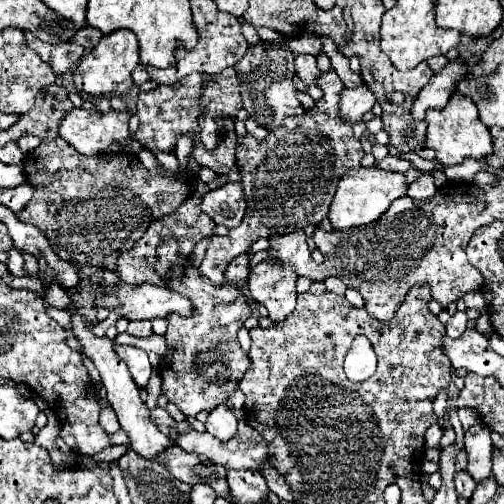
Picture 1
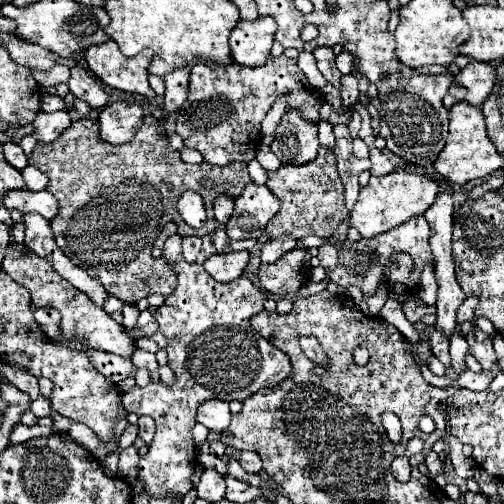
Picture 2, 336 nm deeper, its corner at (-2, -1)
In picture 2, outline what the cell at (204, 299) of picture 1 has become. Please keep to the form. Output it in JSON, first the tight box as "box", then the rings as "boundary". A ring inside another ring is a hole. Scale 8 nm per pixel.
{"box":[122,234,292,500],"boundary":[[[174,234],[164,244],[164,258],[178,274],[178,286],[172,296],[166,298],[164,306],[160,306],[154,314],[160,332],[168,338],[168,366],[172,368],[176,380],[172,384],[164,382],[150,382],[146,387],[135,385],[128,392],[122,394],[122,404],[126,412],[134,412],[138,416],[150,416],[156,422],[156,436],[150,442],[150,452],[140,458],[138,462],[138,480],[146,488],[150,496],[180,496],[180,500],[186,496],[186,492],[192,488],[192,474],[196,466],[196,446],[192,440],[192,428],[194,428],[194,416],[196,408],[208,400],[208,398],[220,398],[224,402],[232,400],[244,400],[250,394],[272,388],[288,378],[292,364],[288,356],[280,350],[276,350],[268,340],[264,340],[260,334],[256,334],[250,328],[250,318],[258,314],[264,308],[266,294],[258,290],[248,278],[240,276],[232,282],[216,282],[202,266],[188,264],[182,258],[180,250],[180,236]]]}

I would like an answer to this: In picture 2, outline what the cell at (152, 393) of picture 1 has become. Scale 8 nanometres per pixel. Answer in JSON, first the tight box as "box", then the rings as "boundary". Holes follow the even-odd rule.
{"box":[132,348,158,372],"boundary":[[[140,348],[134,350],[134,354],[132,354],[132,364],[134,364],[136,368],[148,368],[150,372],[158,370],[156,356],[150,354],[150,352],[146,352],[146,350],[140,350]]]}

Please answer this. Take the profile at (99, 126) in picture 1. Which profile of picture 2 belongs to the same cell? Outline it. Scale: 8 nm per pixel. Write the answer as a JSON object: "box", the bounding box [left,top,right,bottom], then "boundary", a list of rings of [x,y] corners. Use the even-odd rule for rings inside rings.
{"box":[100,102,142,146],"boundary":[[[114,102],[100,112],[100,136],[116,146],[126,144],[138,132],[142,120],[142,106],[132,102]]]}

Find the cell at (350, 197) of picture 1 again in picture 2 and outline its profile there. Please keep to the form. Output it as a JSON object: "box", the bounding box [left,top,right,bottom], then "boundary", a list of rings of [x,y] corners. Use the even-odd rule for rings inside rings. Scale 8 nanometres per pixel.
{"box":[350,172,440,238],"boundary":[[[392,172],[382,178],[370,178],[370,182],[360,188],[358,202],[350,214],[350,224],[362,234],[362,238],[374,238],[378,234],[388,232],[410,220],[412,216],[422,216],[440,194],[438,184],[420,174],[406,174],[406,172]]]}

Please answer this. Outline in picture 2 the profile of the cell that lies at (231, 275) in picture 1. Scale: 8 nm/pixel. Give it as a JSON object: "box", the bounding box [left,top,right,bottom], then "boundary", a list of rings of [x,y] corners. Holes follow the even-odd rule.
{"box":[262,236,298,264],"boundary":[[[280,236],[280,238],[270,238],[264,248],[262,248],[262,262],[270,264],[276,262],[282,254],[286,254],[288,250],[296,248],[298,238],[296,236]]]}

